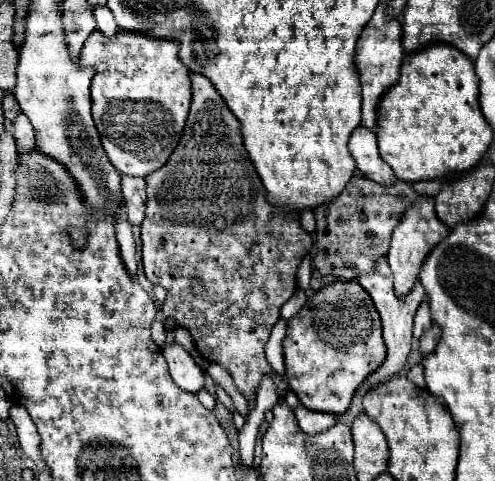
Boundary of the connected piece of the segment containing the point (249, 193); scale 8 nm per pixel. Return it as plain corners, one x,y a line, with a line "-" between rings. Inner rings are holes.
191,74
191,86
193,102
179,146
163,168
145,178
147,216
141,224
145,276
151,284
167,290
161,306
165,318
175,318
181,328
189,330
197,352
205,360
223,366
249,402
255,400
257,386
265,374
273,376
283,396
287,384
271,370
265,358
265,344
279,320
281,306
297,292
295,274
303,256
311,250
313,238
301,228
297,216
291,214
289,218
289,214
267,202
265,188
243,146
239,122
213,84
203,74
-
193,280
203,284
203,294
193,292

